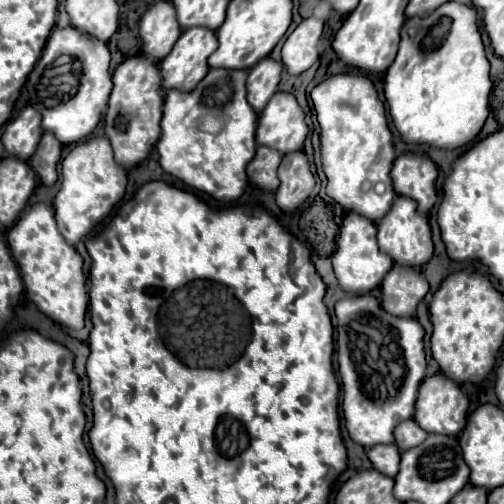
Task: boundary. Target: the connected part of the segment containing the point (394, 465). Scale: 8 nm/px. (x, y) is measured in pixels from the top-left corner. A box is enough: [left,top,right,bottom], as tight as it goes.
[367,443,401,477]

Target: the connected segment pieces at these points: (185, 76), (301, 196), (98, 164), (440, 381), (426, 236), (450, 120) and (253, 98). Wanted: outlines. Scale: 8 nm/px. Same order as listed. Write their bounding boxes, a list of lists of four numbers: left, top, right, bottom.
[[159,27,217,91],[275,151,315,213],[53,137,127,245],[413,373,469,437],[375,195,433,269],[385,1,493,151],[247,57,283,113]]

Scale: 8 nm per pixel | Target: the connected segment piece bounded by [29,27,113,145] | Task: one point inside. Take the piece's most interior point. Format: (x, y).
(72, 121)

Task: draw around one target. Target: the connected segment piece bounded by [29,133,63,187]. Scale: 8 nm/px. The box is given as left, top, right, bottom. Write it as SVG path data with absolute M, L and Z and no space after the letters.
M45 133L41 137L41 147L37 147L37 155L33 155L33 159L29 159L29 165L37 171L39 179L43 185L51 187L57 181L57 163L61 157L61 143L57 143L57 139L53 139L53 135Z

